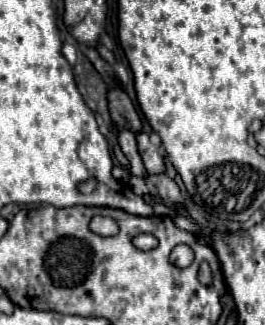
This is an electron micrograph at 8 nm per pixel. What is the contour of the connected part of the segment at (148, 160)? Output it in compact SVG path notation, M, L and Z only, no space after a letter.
M137 133L137 143L139 143L139 153L143 157L147 173L151 175L165 173L165 163L163 163L163 157L159 155L159 147L155 147L145 133Z

